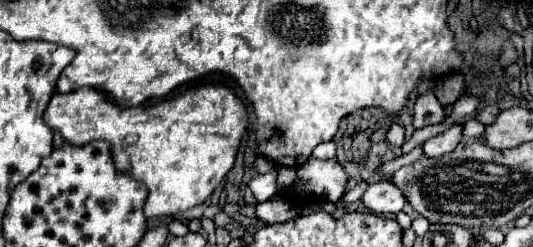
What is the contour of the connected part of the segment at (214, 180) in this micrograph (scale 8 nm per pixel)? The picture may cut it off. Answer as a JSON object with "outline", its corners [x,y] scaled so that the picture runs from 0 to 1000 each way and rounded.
{"outline":[[[373,340],[347,381],[302,405],[291,429],[257,429],[250,445],[220,445],[220,429],[212,429],[189,372],[174,356],[152,356],[129,381],[99,381],[81,462],[81,486],[99,534],[111,534],[118,567],[137,591],[159,591],[178,567],[205,575],[220,704],[238,704],[268,737],[280,769],[268,834],[272,874],[325,883],[358,850],[370,826],[381,826],[422,721],[441,656],[441,615],[463,510],[463,453],[448,397],[426,348],[411,340]]]}

